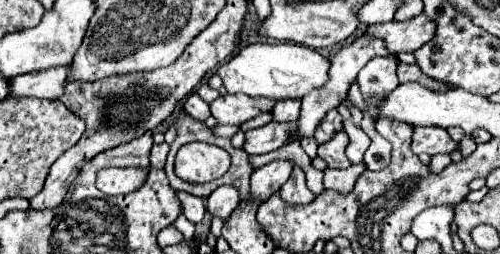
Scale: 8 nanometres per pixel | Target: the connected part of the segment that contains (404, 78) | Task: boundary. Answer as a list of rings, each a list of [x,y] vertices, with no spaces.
[[[399,63],[399,67],[397,67],[397,77],[399,77],[399,83],[415,81],[415,83],[421,83],[423,87],[427,87],[427,89],[431,89],[431,91],[447,91],[445,83],[439,83],[439,81],[435,81],[435,79],[423,75],[417,65]]]

